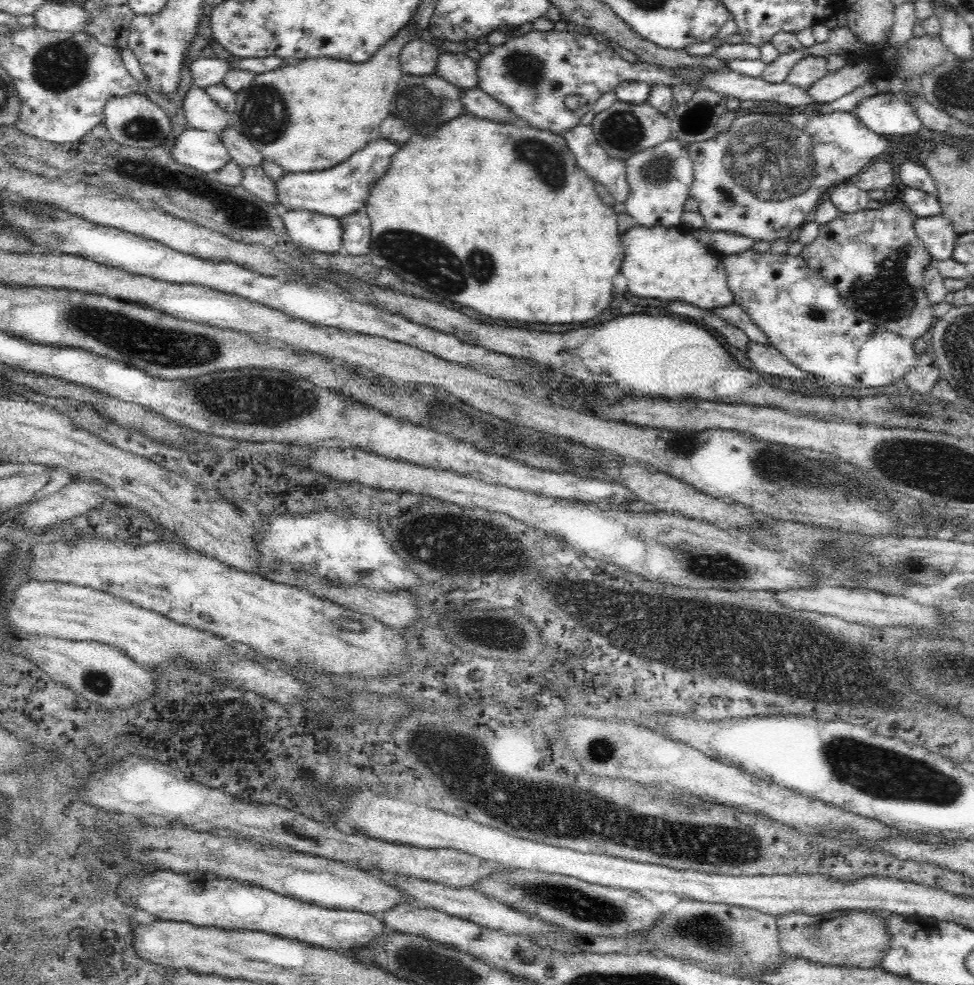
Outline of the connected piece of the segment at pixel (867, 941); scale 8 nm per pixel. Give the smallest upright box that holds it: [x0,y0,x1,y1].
[778,910,892,968]

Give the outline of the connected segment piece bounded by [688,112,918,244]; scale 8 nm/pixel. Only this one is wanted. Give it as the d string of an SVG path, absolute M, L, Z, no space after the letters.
M752 112L748 116L736 118L730 130L720 132L706 142L694 142L688 146L688 154L694 162L690 198L698 202L698 212L702 214L706 222L704 228L708 232L732 232L756 242L762 240L772 244L780 238L786 240L796 228L804 228L828 188L836 188L838 184L848 184L856 180L856 176L868 166L868 162L892 152L916 154L918 148L912 150L908 146L906 150L898 150L896 142L892 142L888 136L878 136L870 132L862 124L862 120L850 112L832 112L826 116L784 116Z

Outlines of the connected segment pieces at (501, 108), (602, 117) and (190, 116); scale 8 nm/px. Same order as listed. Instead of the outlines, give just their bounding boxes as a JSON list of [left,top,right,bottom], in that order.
[[460,88,524,124],[592,102,672,162],[184,86,230,134]]

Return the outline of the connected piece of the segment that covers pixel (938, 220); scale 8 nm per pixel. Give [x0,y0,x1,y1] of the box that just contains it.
[914,214,958,262]

